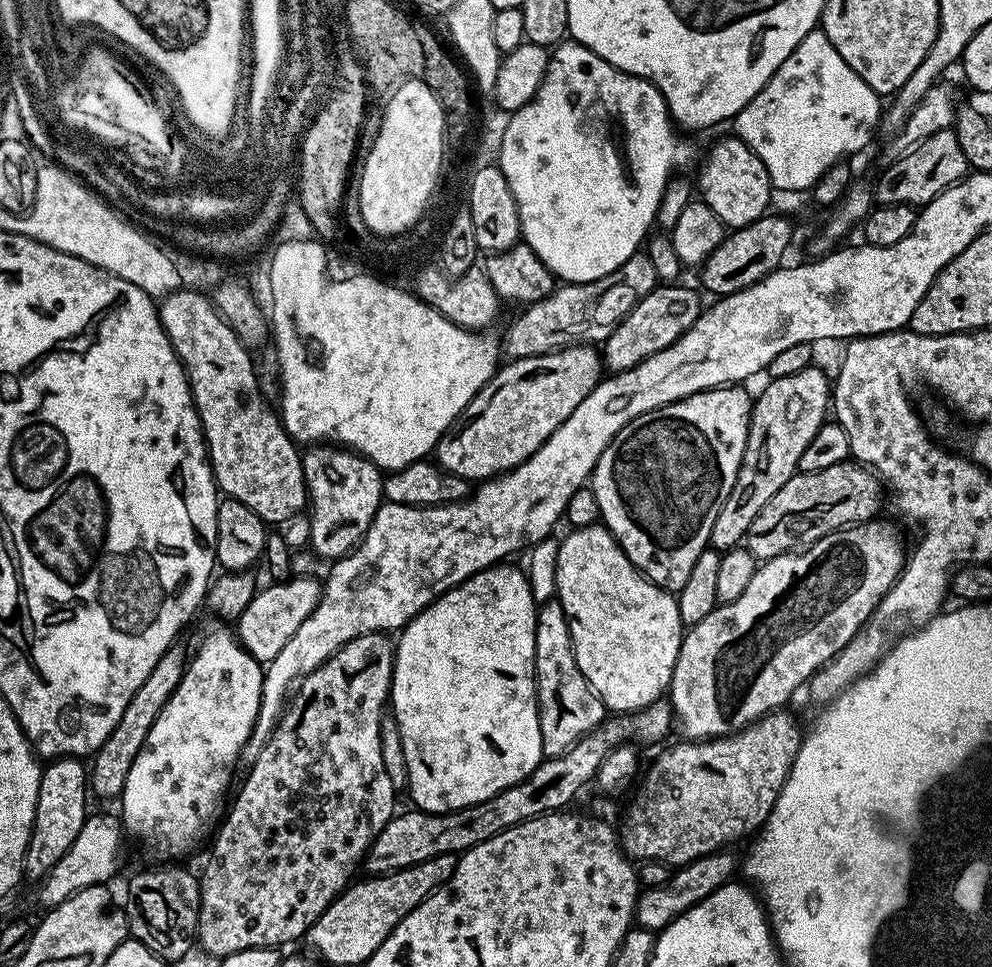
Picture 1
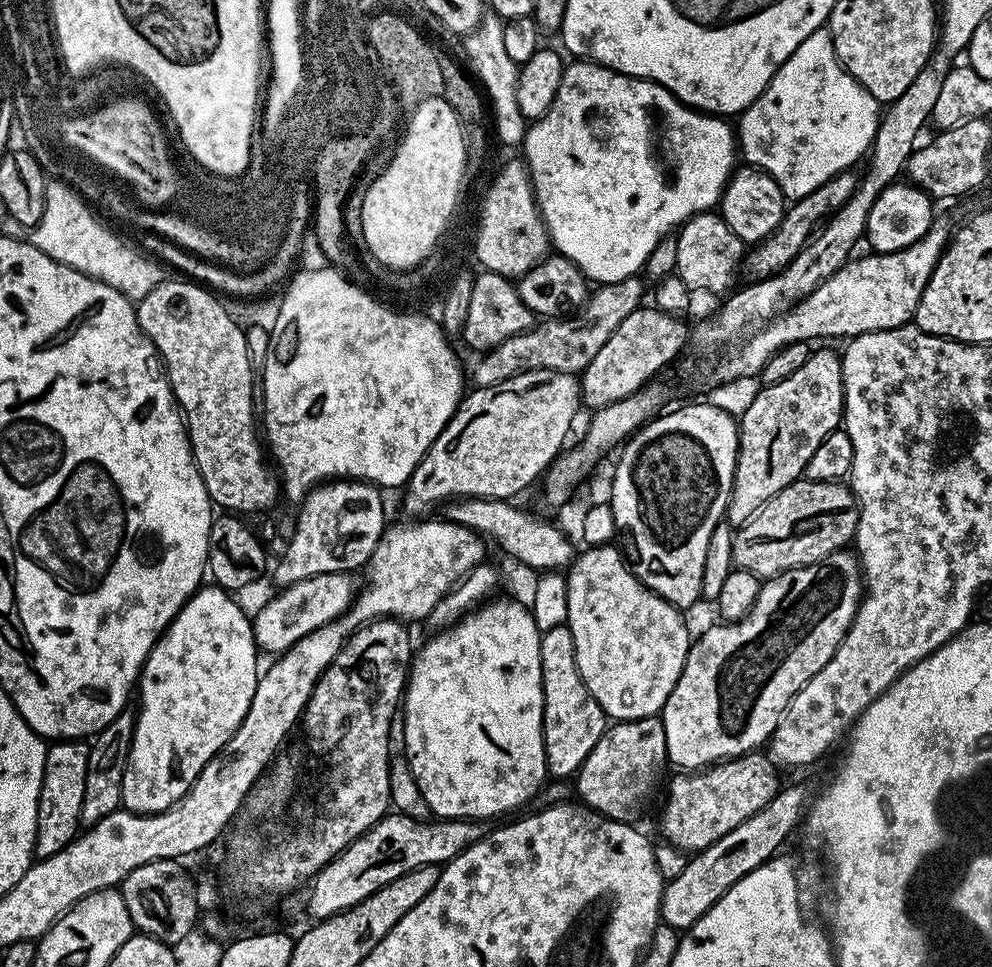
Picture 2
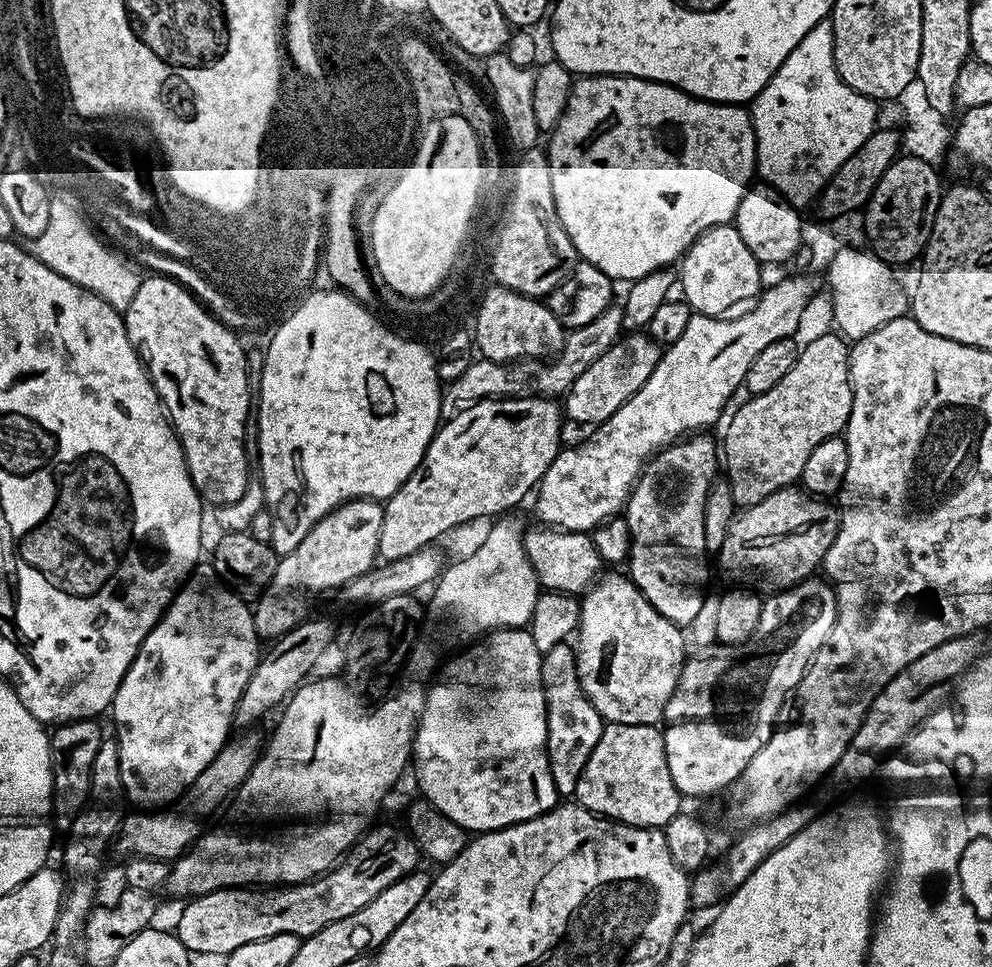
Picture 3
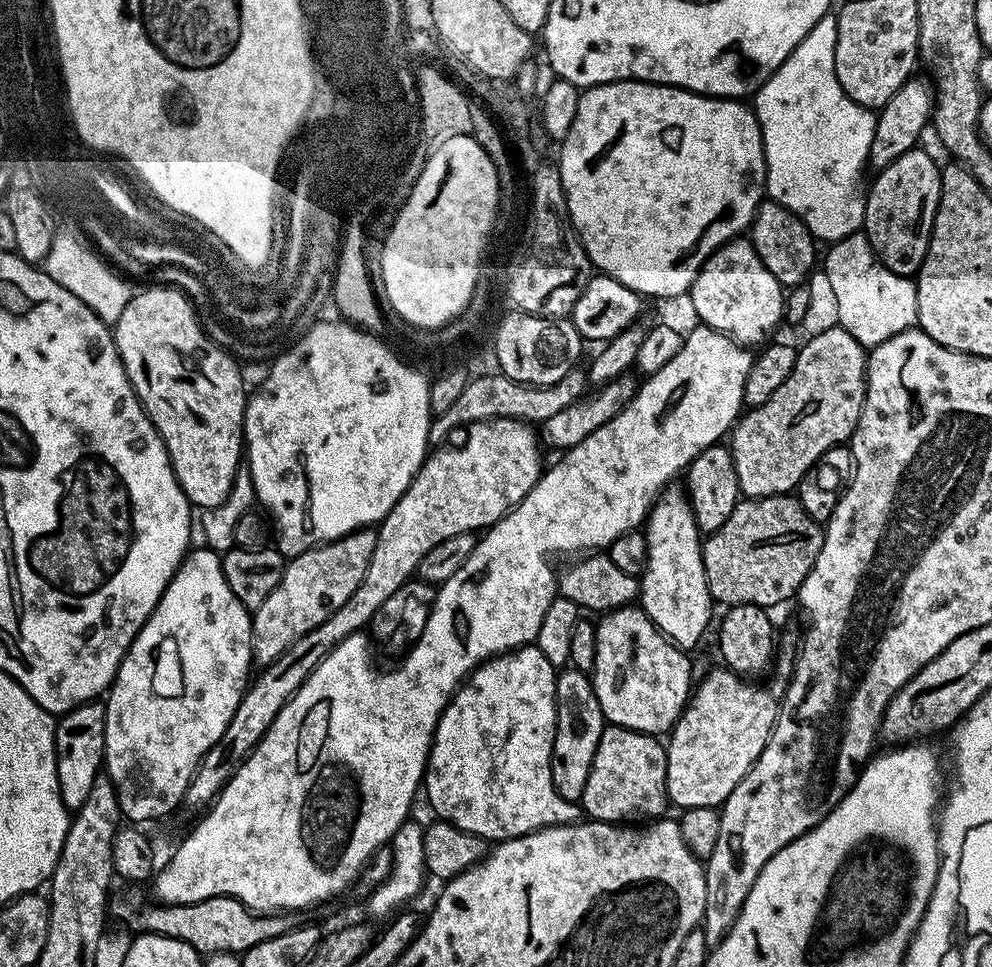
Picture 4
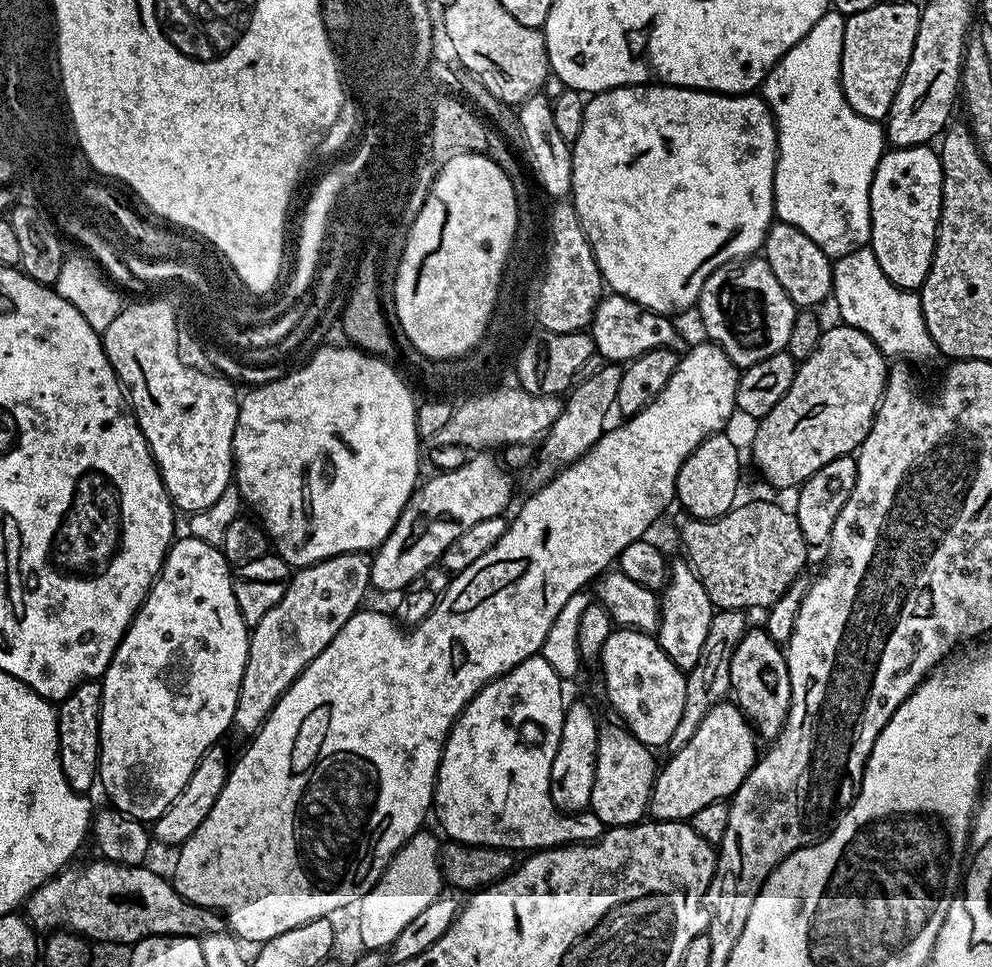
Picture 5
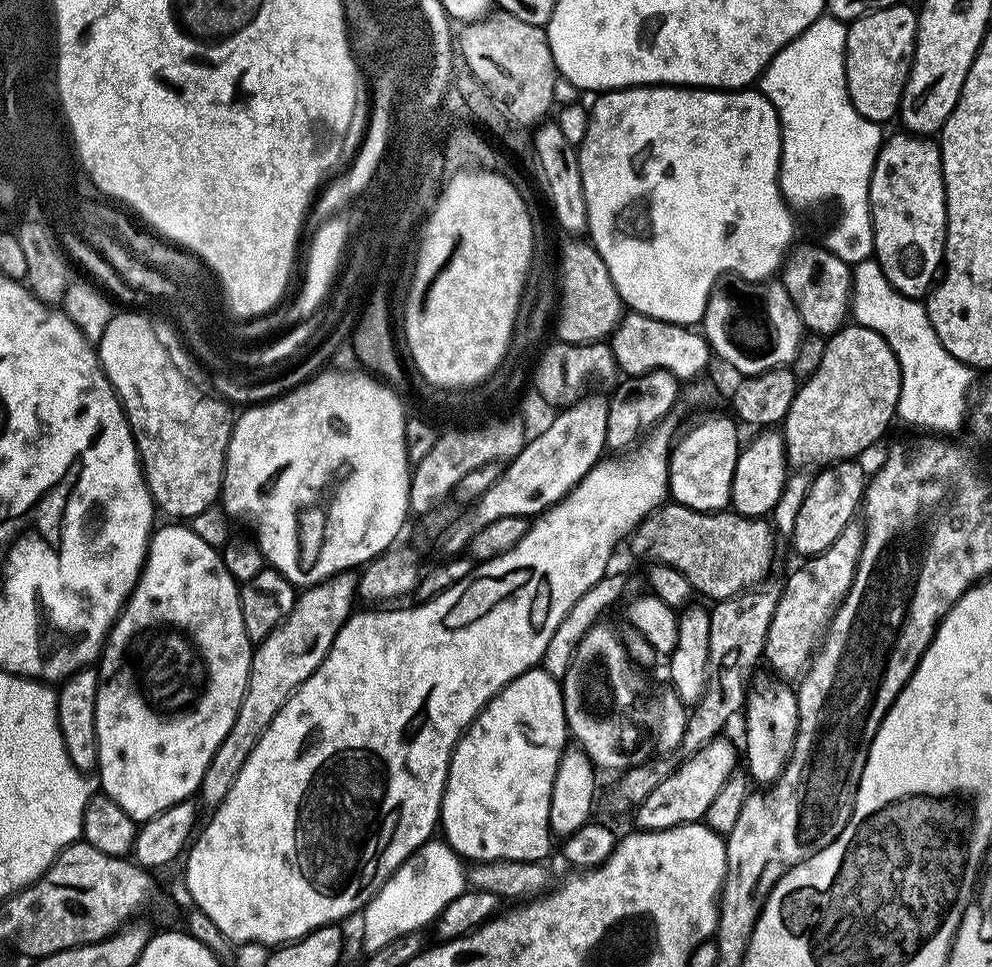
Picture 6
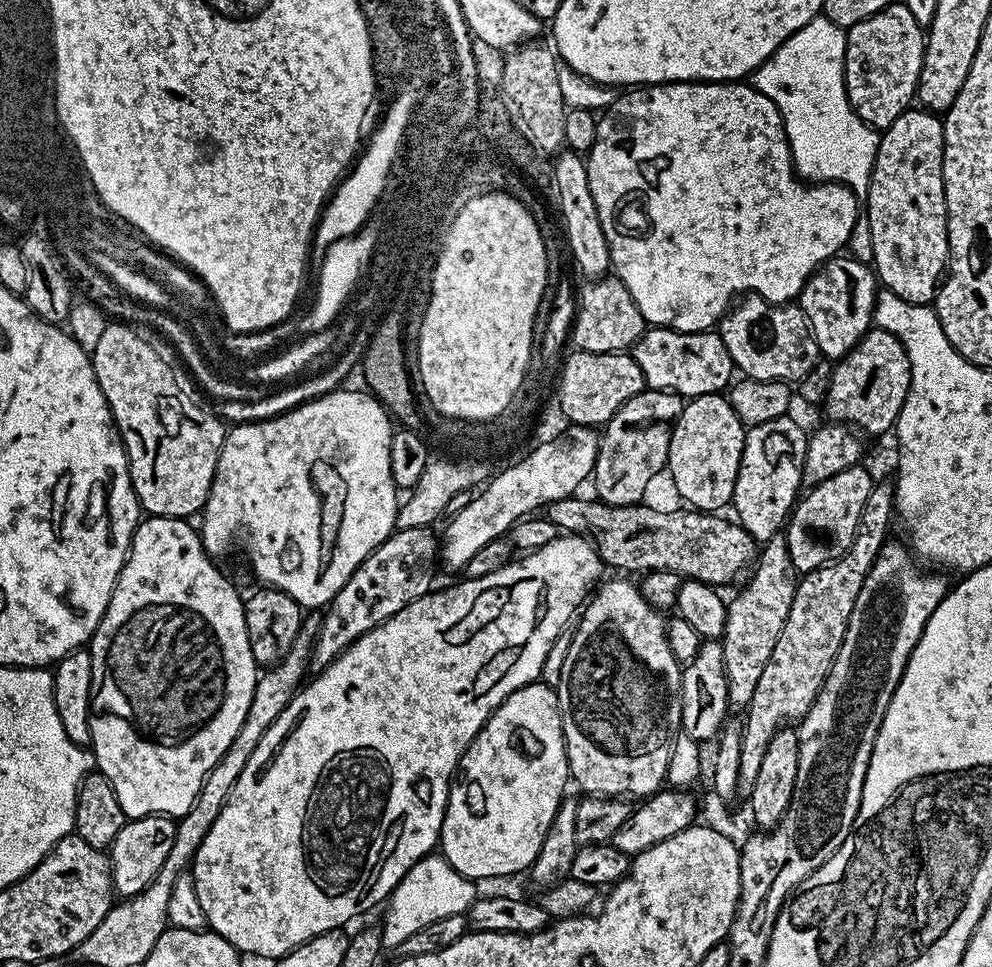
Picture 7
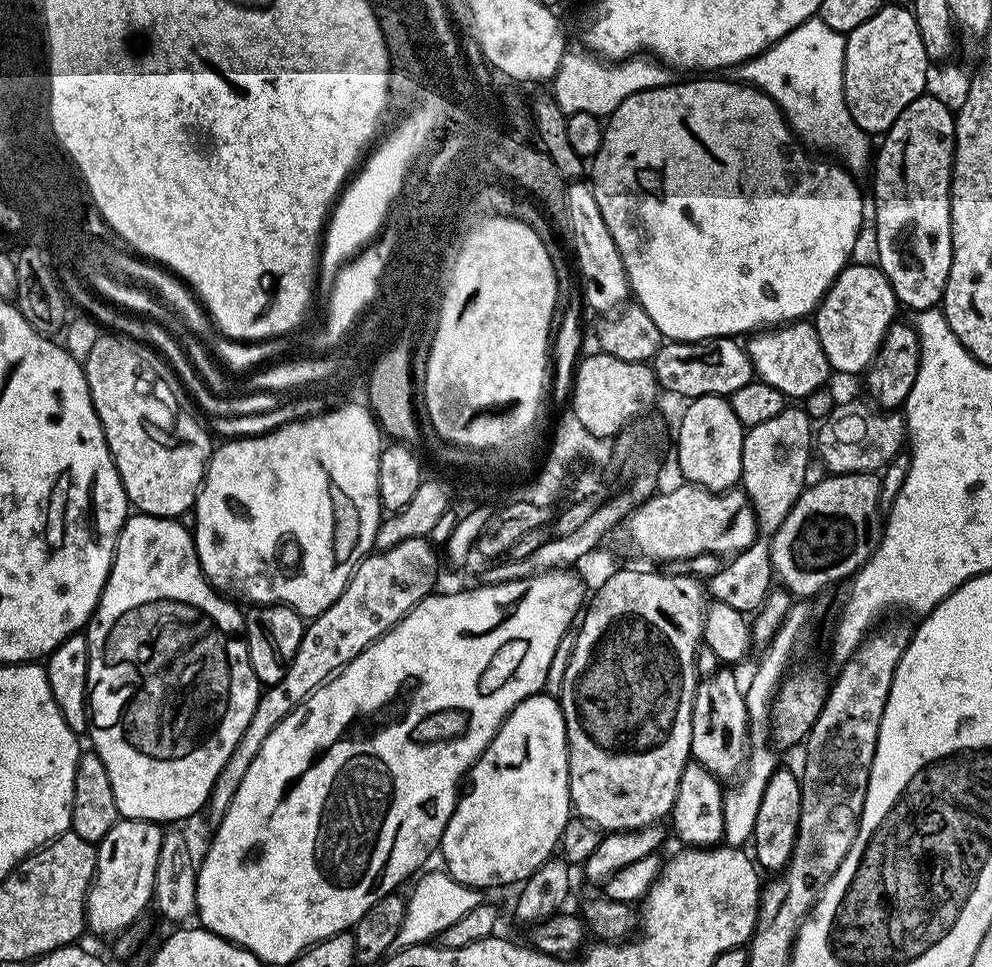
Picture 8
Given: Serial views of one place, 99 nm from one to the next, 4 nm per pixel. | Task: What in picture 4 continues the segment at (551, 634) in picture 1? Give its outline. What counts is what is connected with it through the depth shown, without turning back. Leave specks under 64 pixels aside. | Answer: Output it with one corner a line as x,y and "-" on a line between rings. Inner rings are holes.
565,666
556,673
556,729
552,743
552,781
554,790
563,800
580,802
606,721
589,673
579,672
572,667

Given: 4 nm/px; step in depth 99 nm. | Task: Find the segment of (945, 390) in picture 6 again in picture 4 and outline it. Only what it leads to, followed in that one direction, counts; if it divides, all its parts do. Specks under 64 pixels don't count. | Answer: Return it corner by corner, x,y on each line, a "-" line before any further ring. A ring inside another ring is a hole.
863,231
855,232
835,241
828,253
823,253
822,268
836,303
836,320
839,327
850,334
865,350
871,350
886,338
902,334
908,328
917,327
918,298
915,279
894,274
876,257
868,237

